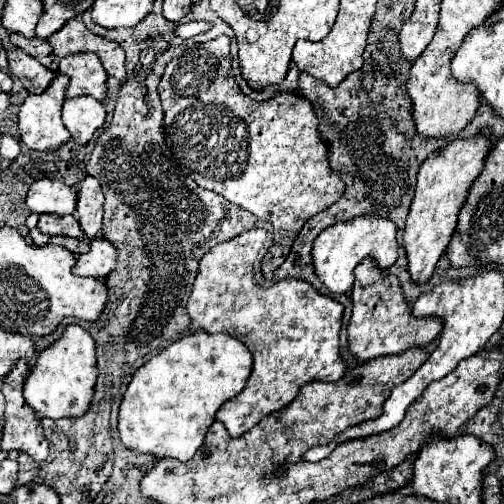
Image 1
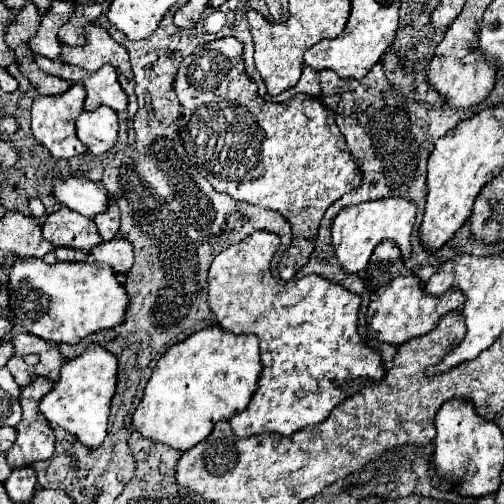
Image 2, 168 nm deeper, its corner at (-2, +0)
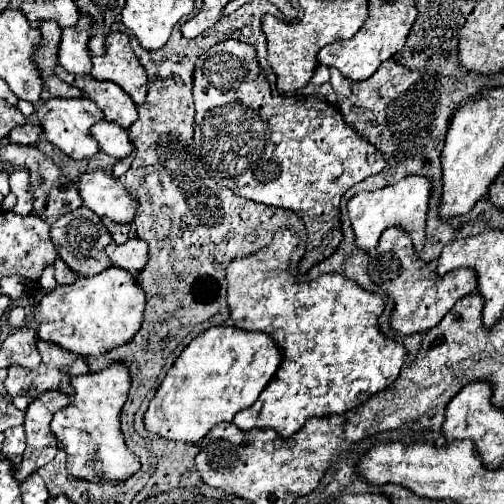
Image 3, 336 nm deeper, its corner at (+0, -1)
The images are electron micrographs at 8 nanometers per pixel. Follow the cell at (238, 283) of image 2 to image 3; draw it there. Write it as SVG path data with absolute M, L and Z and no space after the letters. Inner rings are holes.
M279 229L271 245L261 249L261 253L255 253L253 257L245 257L241 261L233 261L227 267L227 301L231 323L245 331L265 331L283 351L283 365L275 373L275 379L267 385L267 389L259 395L251 409L235 415L233 423L243 431L269 427L275 429L283 439L295 435L309 417L349 411L367 401L369 395L391 387L393 381L399 377L407 357L407 349L403 347L403 343L397 343L379 331L377 321L385 309L387 299L383 295L365 291L347 277L343 277L343 281L335 283L333 287L331 283L299 283L289 273L289 261L297 245L299 239L293 229Z

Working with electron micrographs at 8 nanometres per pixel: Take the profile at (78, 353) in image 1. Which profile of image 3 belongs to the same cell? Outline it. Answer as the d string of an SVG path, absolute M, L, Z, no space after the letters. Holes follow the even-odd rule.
M111 365L105 371L73 379L75 395L71 397L69 407L57 411L51 421L59 447L67 453L67 473L73 479L121 483L139 471L139 457L127 449L119 419L129 385L131 379L125 365Z

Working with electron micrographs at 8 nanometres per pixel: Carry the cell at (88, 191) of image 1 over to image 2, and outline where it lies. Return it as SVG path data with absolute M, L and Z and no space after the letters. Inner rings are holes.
M109 196L109 202L107 202L107 210L97 214L93 218L95 226L97 226L97 232L99 236L107 242L111 238L117 236L117 230L119 230L119 206L115 204L115 200Z

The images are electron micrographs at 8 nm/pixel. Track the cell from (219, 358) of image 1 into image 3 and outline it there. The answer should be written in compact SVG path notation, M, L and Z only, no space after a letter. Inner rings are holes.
M233 325L211 327L193 339L169 369L145 413L145 427L171 441L197 443L215 425L231 423L235 413L249 409L273 379L283 353L271 335L243 331Z

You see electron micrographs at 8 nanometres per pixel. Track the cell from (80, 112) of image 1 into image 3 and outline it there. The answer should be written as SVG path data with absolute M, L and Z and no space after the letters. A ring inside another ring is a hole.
M99 121L97 125L93 125L93 137L97 139L101 151L105 151L107 155L115 159L125 159L133 151L129 133L109 121Z

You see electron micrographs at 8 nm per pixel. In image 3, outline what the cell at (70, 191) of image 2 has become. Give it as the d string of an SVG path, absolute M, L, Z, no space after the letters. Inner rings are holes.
M105 171L85 173L79 179L77 189L85 207L93 209L99 217L109 217L115 223L131 223L137 215L139 201Z

